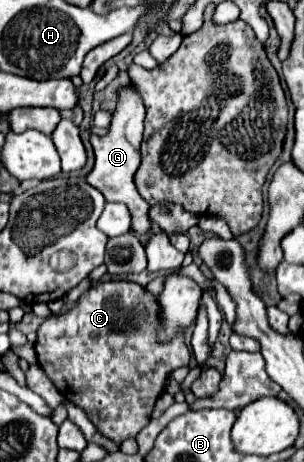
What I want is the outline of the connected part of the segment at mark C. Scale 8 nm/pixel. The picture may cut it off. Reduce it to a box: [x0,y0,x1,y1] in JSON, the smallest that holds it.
[32,282,190,444]

